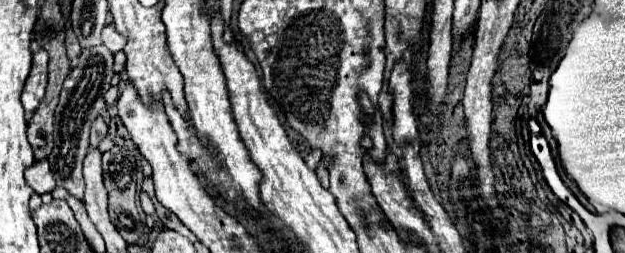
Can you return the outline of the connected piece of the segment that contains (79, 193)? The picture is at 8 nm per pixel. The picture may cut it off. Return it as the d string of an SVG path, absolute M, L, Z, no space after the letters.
M101 44L93 48L83 48L79 62L67 74L63 82L63 90L59 96L59 104L55 110L55 146L51 156L47 158L51 164L51 172L57 180L57 186L63 186L75 198L83 198L83 158L89 148L89 128L101 110L107 106L103 96L111 86L113 78L113 54Z

